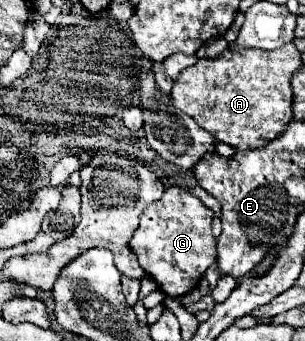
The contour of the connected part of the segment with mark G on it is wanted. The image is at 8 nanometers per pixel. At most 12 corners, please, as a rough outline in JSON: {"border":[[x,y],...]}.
{"border":[[179,185],[143,209],[143,271],[183,297],[215,263],[211,209]]}

